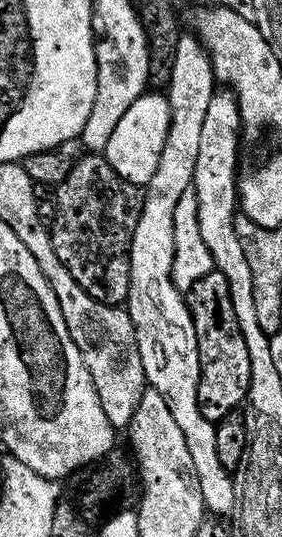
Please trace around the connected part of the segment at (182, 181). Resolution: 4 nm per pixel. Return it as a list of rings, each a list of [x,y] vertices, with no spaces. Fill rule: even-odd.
[[[182,35],[179,39],[179,47],[175,51],[175,59],[171,71],[167,74],[167,96],[169,98],[169,110],[171,111],[171,119],[167,127],[167,143],[163,143],[163,151],[159,151],[159,167],[155,167],[155,175],[151,175],[151,179],[143,186],[145,198],[143,199],[143,211],[139,215],[139,223],[135,223],[135,235],[131,239],[131,251],[129,252],[129,300],[127,302],[127,312],[131,323],[135,327],[135,339],[139,347],[139,359],[143,359],[143,371],[145,372],[145,380],[148,388],[159,391],[159,395],[163,395],[164,402],[167,407],[171,407],[171,415],[175,419],[175,423],[179,423],[179,431],[183,431],[183,439],[187,439],[187,451],[191,454],[191,460],[195,463],[195,475],[199,475],[199,487],[203,491],[203,503],[206,510],[213,515],[221,515],[217,513],[225,513],[225,515],[232,514],[233,504],[235,503],[235,487],[233,486],[233,475],[230,470],[223,467],[223,463],[219,463],[219,451],[215,448],[215,431],[216,424],[207,419],[203,419],[202,413],[199,412],[199,403],[197,402],[197,392],[199,391],[199,371],[201,364],[199,363],[199,347],[197,346],[197,336],[195,335],[195,323],[189,314],[189,308],[185,305],[185,298],[183,294],[175,287],[175,283],[169,277],[171,275],[171,263],[175,259],[175,207],[179,203],[179,198],[182,197],[183,191],[187,191],[193,184],[193,176],[195,175],[195,159],[199,159],[199,134],[203,128],[203,118],[207,115],[207,107],[211,104],[211,95],[215,91],[215,78],[213,75],[213,64],[209,58],[209,52],[206,51],[205,46],[201,44],[200,37],[196,35]]]

